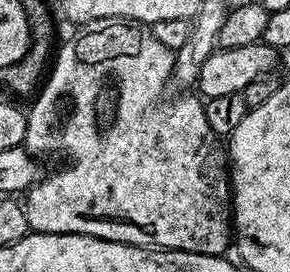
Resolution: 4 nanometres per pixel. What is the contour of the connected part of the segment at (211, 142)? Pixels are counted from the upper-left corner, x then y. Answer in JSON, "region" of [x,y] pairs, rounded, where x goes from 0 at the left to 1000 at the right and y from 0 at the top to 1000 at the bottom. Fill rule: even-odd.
{"region":[[[386,66],[321,103],[331,103],[321,118],[290,118],[279,132],[262,132],[252,147],[228,151],[224,162],[217,151],[203,165],[200,188],[176,224],[172,261],[162,268],[145,320],[121,342],[124,371],[114,375],[110,401],[100,393],[90,412],[97,460],[79,540],[114,566],[224,559],[248,585],[248,603],[228,607],[210,632],[193,632],[183,647],[155,643],[148,658],[97,695],[79,754],[100,842],[117,853],[169,853],[172,860],[321,868],[341,882],[376,882],[410,897],[466,897],[472,912],[769,941],[772,923],[807,882],[793,592],[762,504],[745,500],[738,478],[724,478],[724,449],[710,449],[693,357],[676,346],[666,353],[648,353],[662,346],[607,346],[621,353],[600,357],[597,368],[566,368],[566,320],[593,294],[600,195],[572,169],[559,169],[559,154],[545,154],[545,140],[531,140],[531,125],[493,85],[431,81],[414,66]]]}

